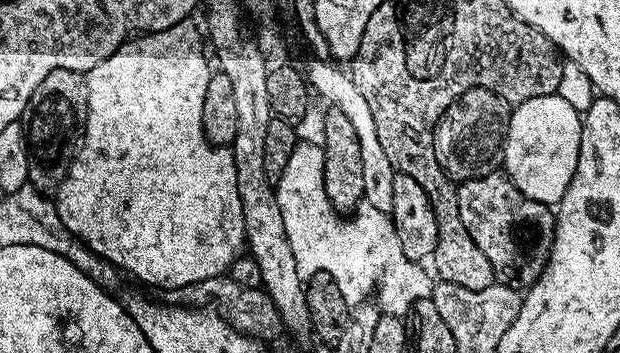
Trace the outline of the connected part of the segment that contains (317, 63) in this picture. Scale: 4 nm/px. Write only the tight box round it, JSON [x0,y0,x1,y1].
[304,58,396,214]

